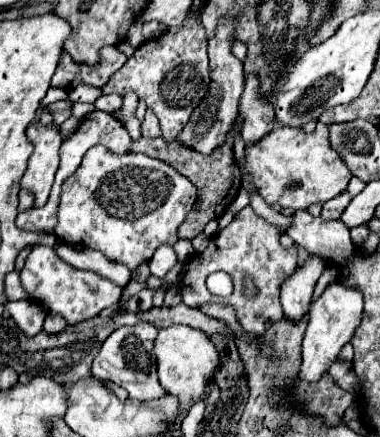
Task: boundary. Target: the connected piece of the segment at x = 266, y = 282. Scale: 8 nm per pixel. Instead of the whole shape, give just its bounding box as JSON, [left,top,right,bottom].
[180,207,298,335]

